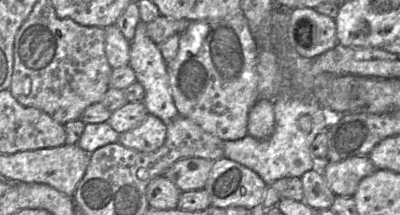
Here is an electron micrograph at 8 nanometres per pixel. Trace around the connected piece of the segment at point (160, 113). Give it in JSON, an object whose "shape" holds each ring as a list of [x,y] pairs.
{"shape":[[[140,21],[135,29],[135,35],[130,42],[129,65],[136,74],[136,81],[144,88],[144,104],[148,114],[160,118],[166,124],[179,115],[171,95],[168,63],[163,59],[160,47],[147,35],[145,22]]]}

